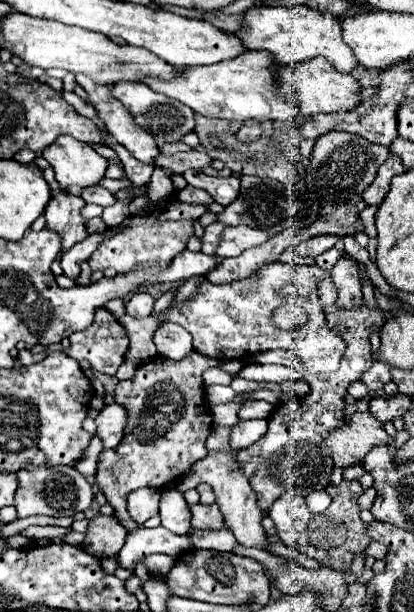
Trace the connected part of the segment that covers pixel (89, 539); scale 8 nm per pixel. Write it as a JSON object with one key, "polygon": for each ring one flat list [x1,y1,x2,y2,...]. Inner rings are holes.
{"polygon":[[95,516,89,520,89,530,83,540,83,552,97,558,115,556,127,538,125,528,115,516]]}

